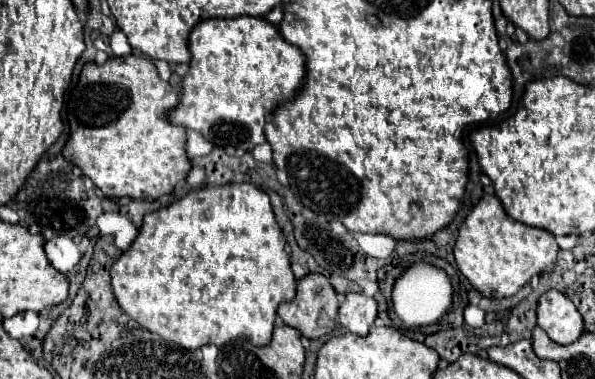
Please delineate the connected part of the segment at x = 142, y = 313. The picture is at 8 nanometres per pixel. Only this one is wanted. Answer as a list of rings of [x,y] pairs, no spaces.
[[[225,184],[193,190],[171,206],[143,218],[139,236],[111,268],[115,298],[143,328],[187,350],[197,350],[207,344],[221,348],[235,338],[247,338],[257,346],[267,346],[267,342],[271,342],[279,304],[295,300],[297,280],[285,248],[287,238],[263,190],[253,184]]]

